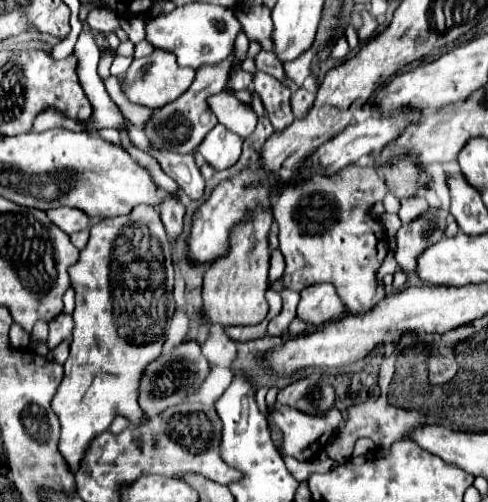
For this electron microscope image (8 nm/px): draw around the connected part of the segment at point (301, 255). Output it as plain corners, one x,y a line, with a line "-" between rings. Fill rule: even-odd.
352,164
334,176
312,176
310,180
304,180
298,186
286,188
280,196
280,204
274,204
274,218
280,228
280,252
284,254
286,270
276,284
269,283
269,288
301,292
310,284
330,282
334,284
340,300
344,302
350,314
370,310
374,304
378,304
386,296
386,286
378,284
376,274
388,254
388,238
384,234
384,228
376,220
372,220
368,210
376,202
382,202
385,195
384,180
373,167
362,164
-
288,270
296,274
286,275

